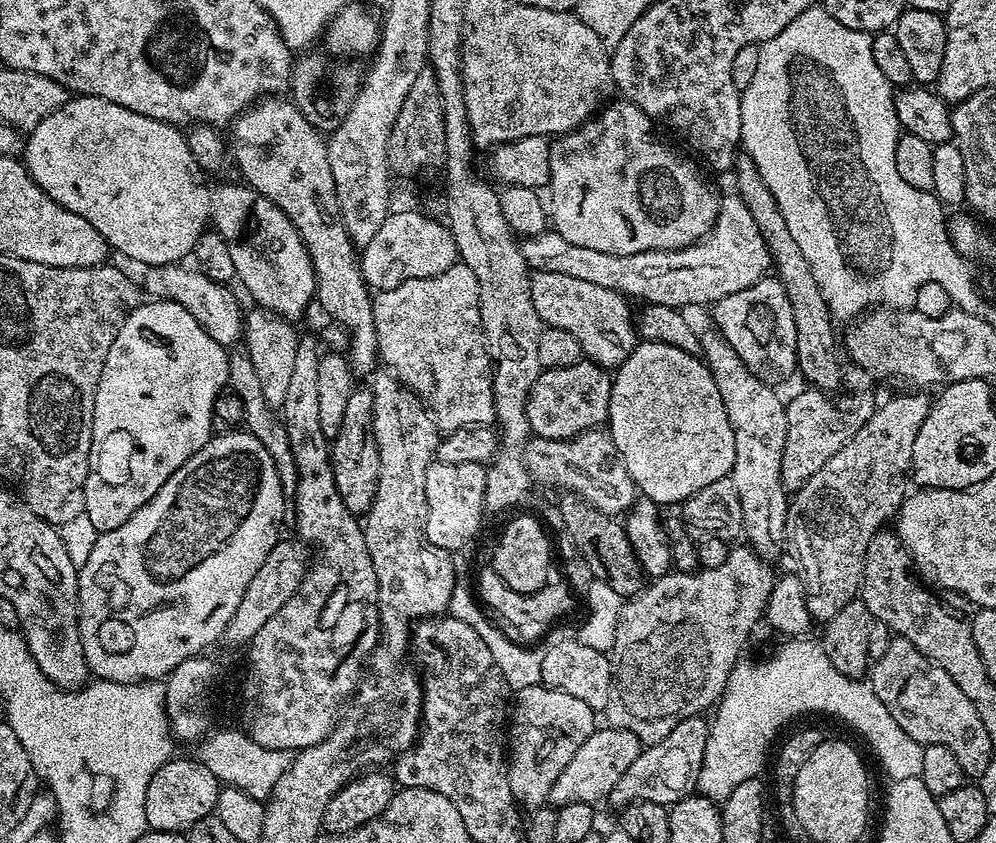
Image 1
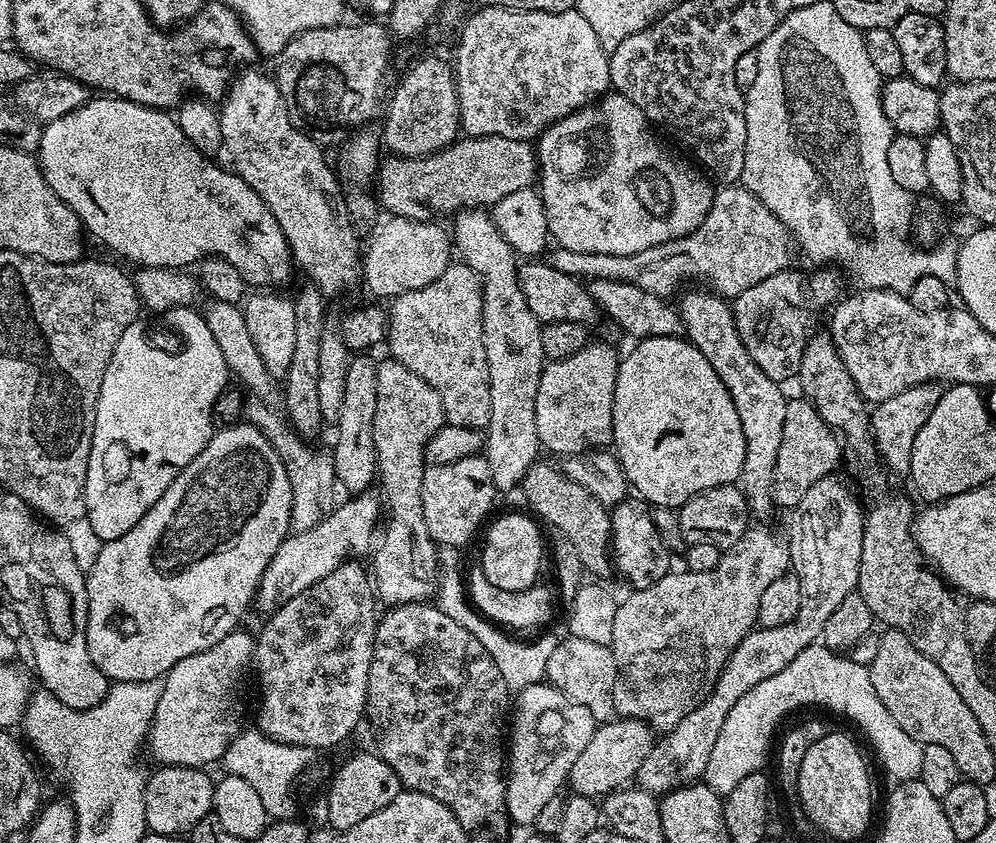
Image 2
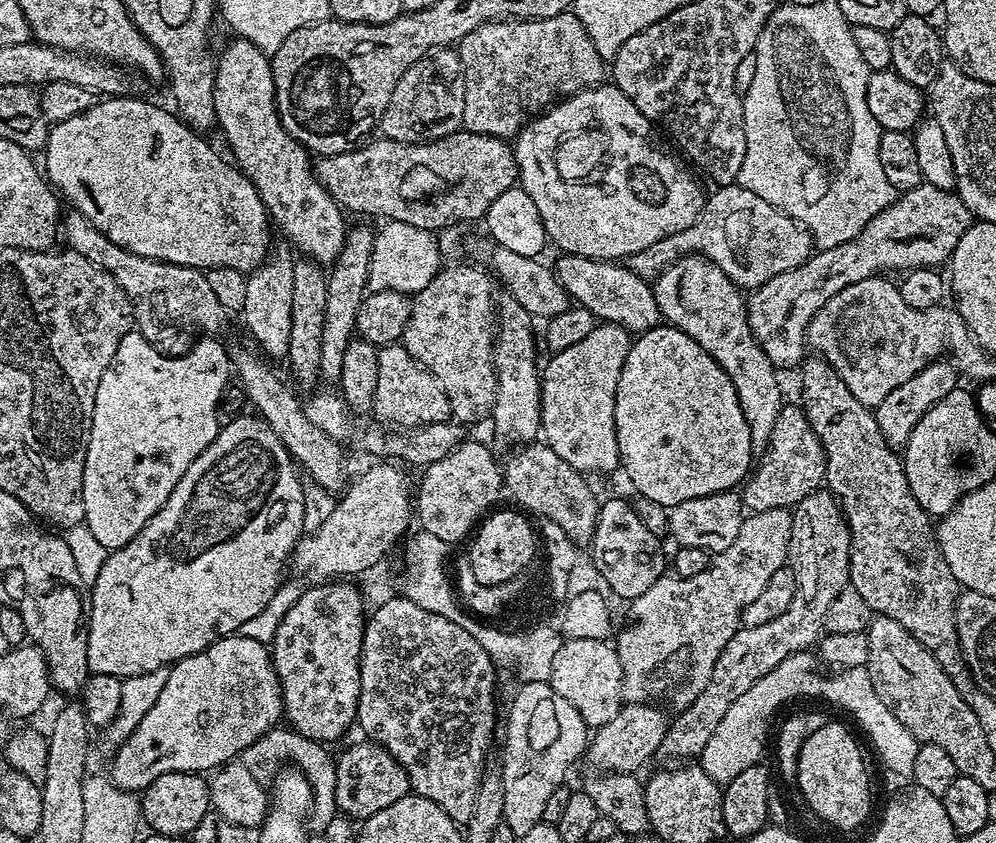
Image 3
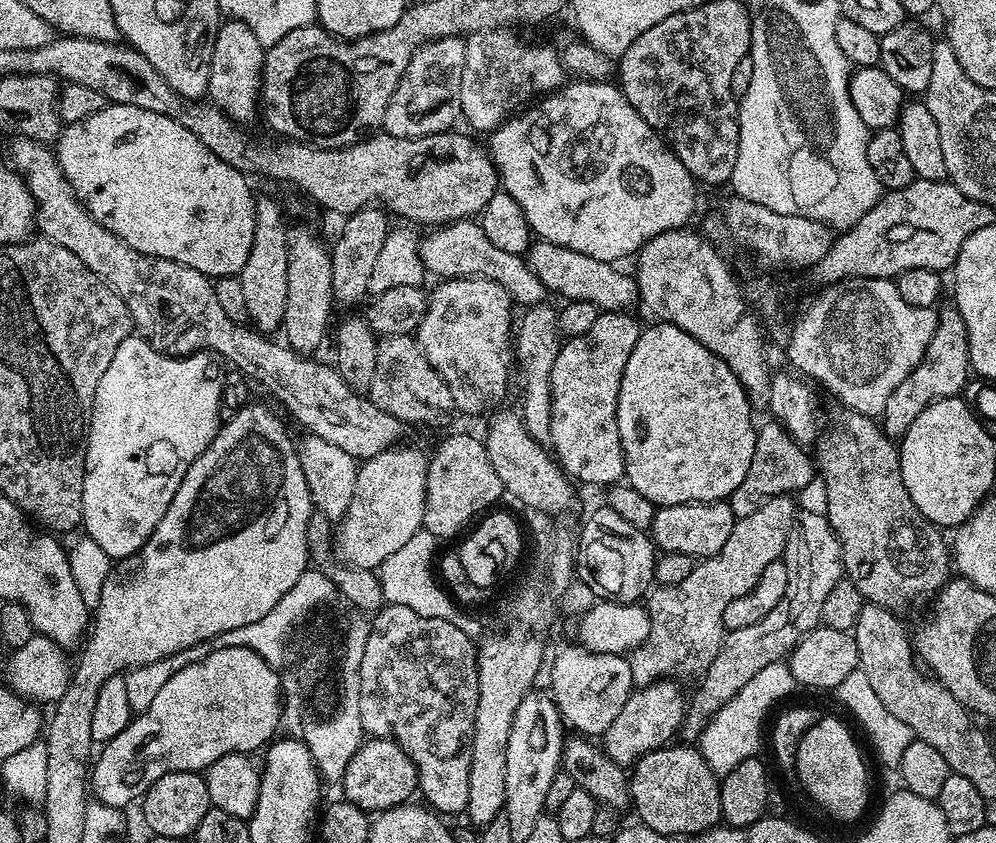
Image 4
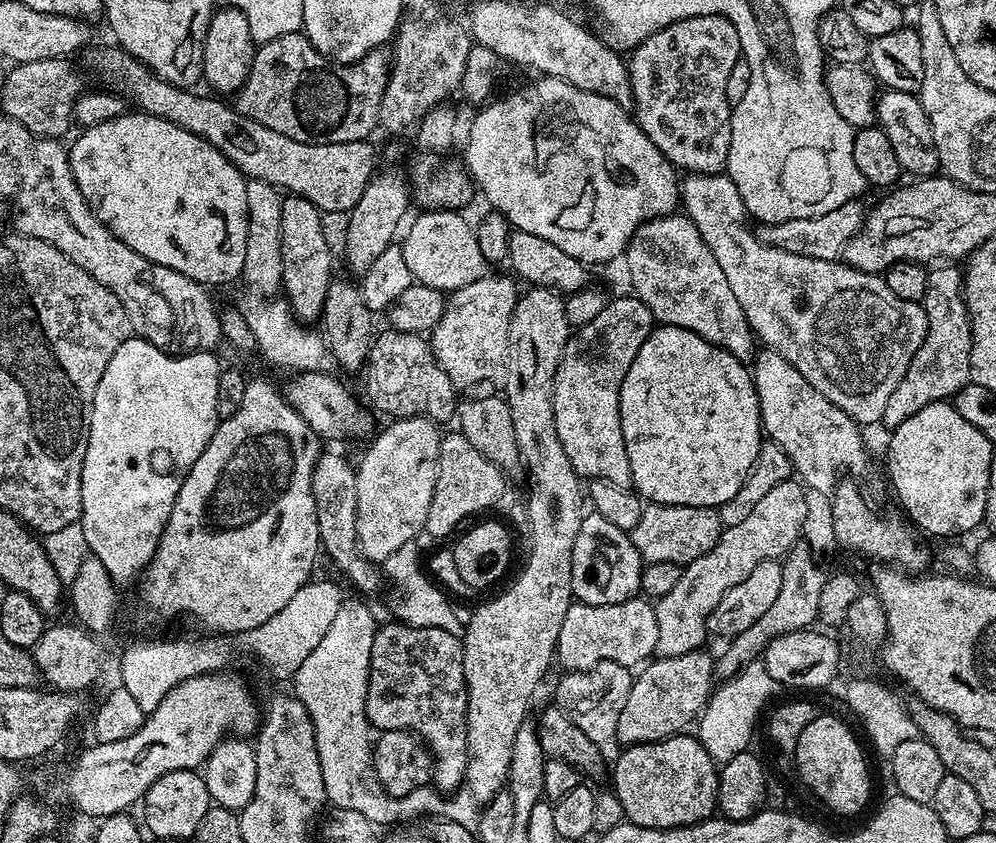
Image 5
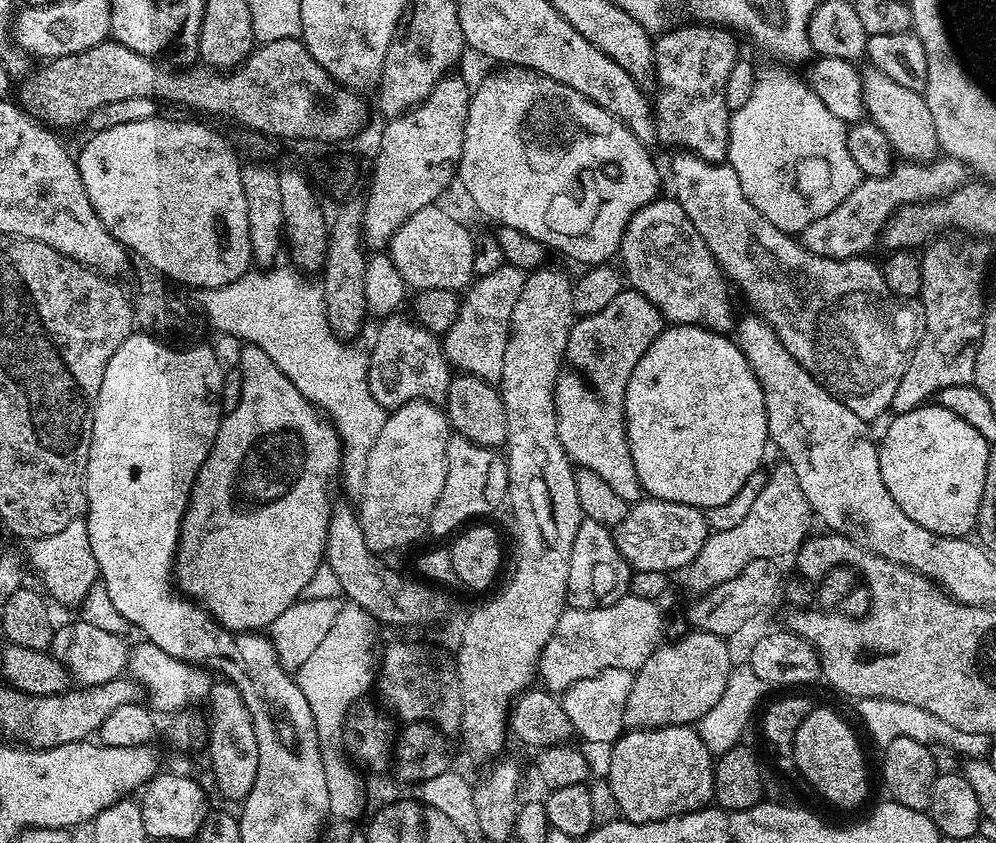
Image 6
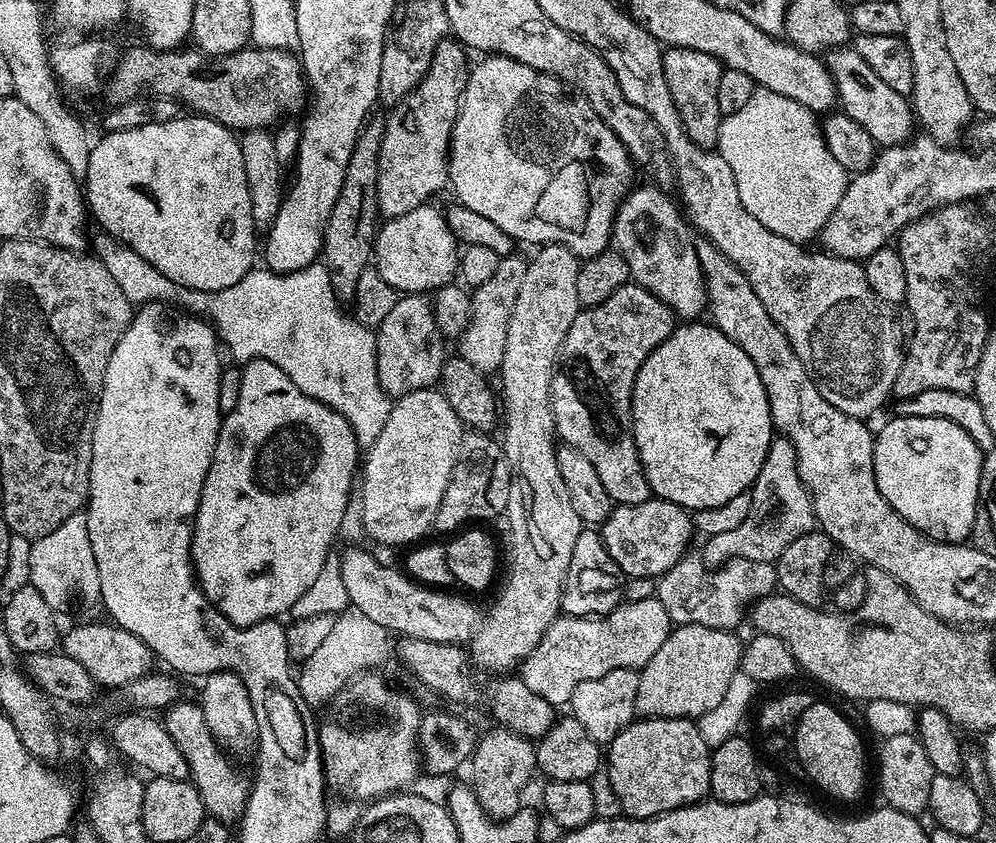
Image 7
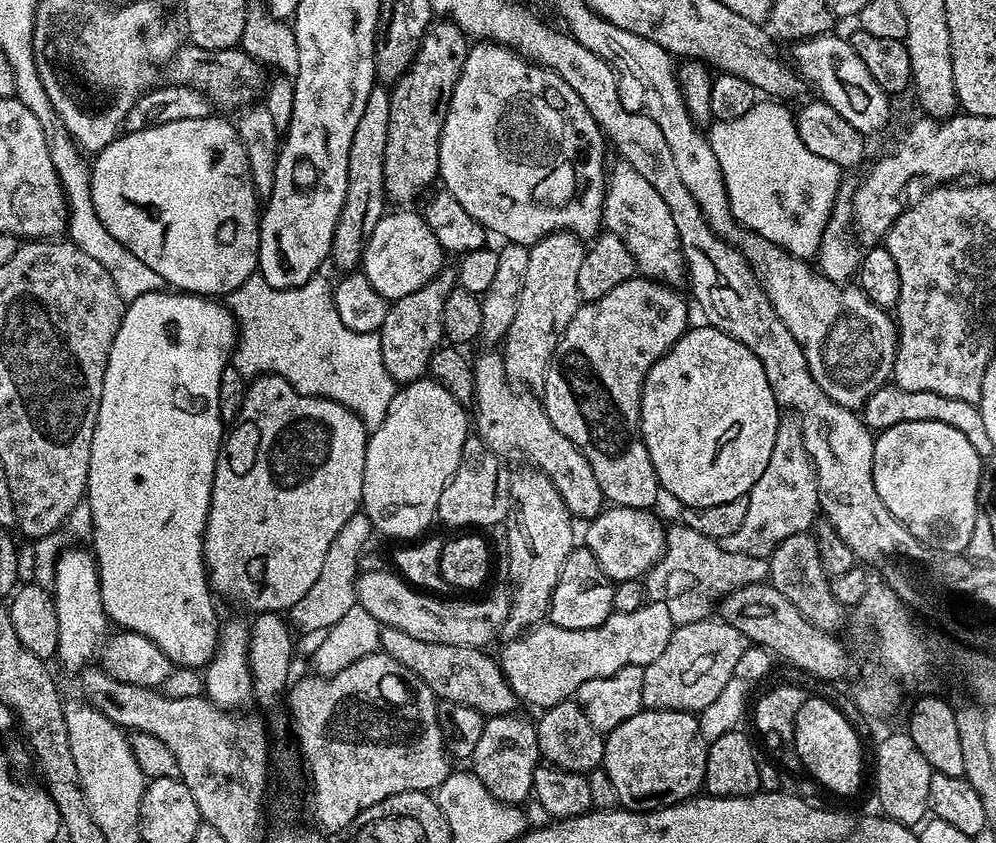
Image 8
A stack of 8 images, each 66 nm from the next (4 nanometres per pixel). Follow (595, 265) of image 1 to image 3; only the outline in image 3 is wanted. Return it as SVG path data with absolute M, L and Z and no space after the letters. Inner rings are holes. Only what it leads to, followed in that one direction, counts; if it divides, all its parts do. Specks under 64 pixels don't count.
M739 182L713 191L707 193L698 218L686 230L627 257L626 267L652 282L675 260L695 254L718 266L737 288L751 290L770 282L774 274L786 274L786 270L794 270L810 259L814 251L812 235L793 216L770 206L766 198L758 198L758 194L746 190Z

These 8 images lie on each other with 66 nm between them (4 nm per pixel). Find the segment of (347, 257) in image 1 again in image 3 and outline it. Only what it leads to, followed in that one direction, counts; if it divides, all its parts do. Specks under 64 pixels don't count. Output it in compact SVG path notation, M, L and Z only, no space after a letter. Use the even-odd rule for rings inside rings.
M232 38L228 46L225 48L224 53L218 56L218 59L214 64L214 71L216 74L216 81L214 82L214 114L216 115L216 123L218 125L219 131L224 131L224 140L228 143L228 148L232 151L232 156L234 159L235 167L239 168L240 175L245 176L249 184L254 186L258 199L264 204L264 208L268 211L271 223L275 225L278 229L280 227L280 232L285 241L301 257L315 260L317 264L321 266L331 266L335 264L338 254L342 254L342 246L346 242L346 234L350 227L349 221L344 221L344 216L346 217L345 209L340 207L340 203L334 199L334 197L326 190L326 186L322 186L322 182L316 176L316 170L314 167L313 157L310 155L307 148L301 146L300 143L292 137L290 133L282 126L280 121L280 115L276 109L276 95L274 94L274 78L272 77L272 62L269 53L258 50L258 46L254 46L254 42L249 40L241 40L239 38Z

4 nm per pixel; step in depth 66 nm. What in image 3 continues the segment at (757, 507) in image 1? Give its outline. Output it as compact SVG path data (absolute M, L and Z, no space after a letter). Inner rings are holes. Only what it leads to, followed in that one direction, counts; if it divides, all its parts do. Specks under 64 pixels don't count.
M695 254L682 256L665 268L652 284L652 293L661 317L671 327L690 334L690 338L726 370L726 378L734 382L746 426L750 426L753 449L764 449L782 407L780 380L776 377L776 365L766 358L750 330L745 293L732 284L718 266Z

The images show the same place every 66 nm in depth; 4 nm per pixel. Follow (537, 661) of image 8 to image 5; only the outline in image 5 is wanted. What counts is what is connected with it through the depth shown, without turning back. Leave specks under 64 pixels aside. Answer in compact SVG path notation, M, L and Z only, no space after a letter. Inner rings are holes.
M633 598L617 604L581 604L574 602L568 607L568 613L562 622L562 630L558 634L554 656L558 664L560 660L561 669L570 672L586 672L589 668L598 666L602 662L614 662L621 664L623 668L631 669L632 664L636 664L635 666L643 665L656 652L657 642L658 618L655 607L647 599Z

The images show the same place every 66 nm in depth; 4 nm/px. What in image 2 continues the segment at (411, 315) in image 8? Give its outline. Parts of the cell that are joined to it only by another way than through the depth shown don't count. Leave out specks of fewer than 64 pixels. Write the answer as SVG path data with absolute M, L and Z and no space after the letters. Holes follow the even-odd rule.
M381 359L376 369L378 410L374 410L374 450L378 484L384 487L382 508L386 519L371 557L374 588L385 605L419 604L435 597L438 583L438 545L430 538L430 530L426 530L426 518L422 518L422 478L426 467L424 447L444 427L444 407L434 386L418 378L414 370L406 370L402 362Z

